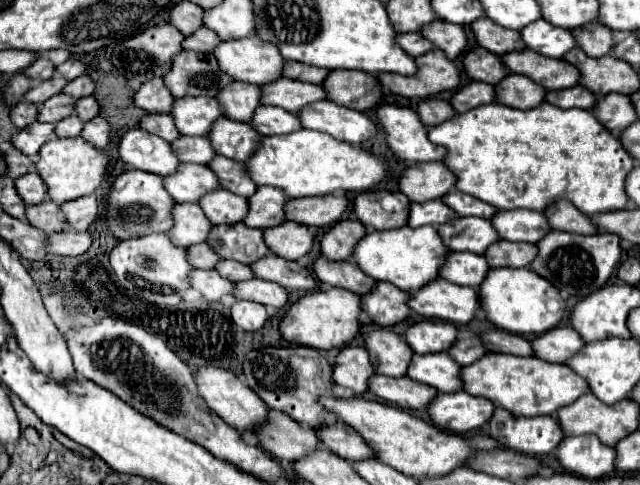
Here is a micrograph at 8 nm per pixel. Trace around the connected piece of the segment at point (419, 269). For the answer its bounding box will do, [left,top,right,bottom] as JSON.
[354,225,450,291]

